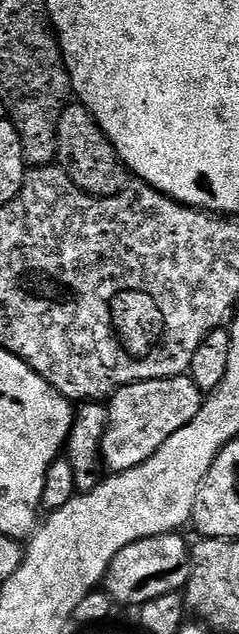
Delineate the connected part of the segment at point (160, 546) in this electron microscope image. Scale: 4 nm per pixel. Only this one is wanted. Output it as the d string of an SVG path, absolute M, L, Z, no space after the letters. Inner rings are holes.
M182 533L157 535L140 541L132 541L112 561L106 570L104 590L115 604L137 609L152 601L152 597L164 597L164 593L181 592L190 576L190 549Z

